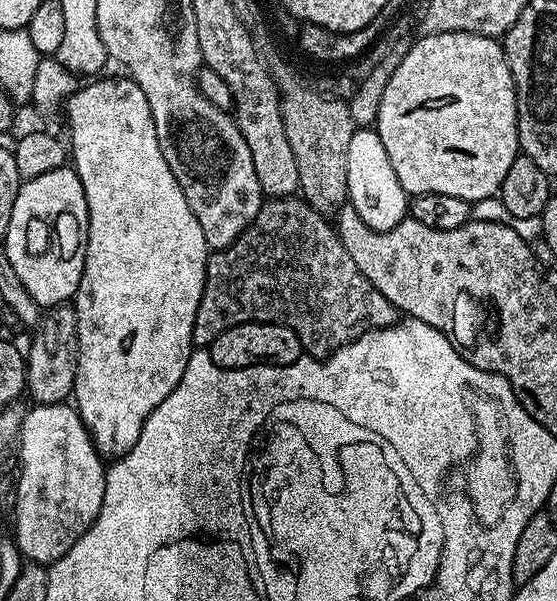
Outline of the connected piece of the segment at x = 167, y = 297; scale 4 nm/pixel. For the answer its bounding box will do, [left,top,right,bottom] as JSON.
[64,80,208,460]

